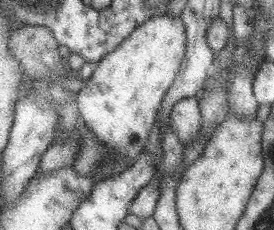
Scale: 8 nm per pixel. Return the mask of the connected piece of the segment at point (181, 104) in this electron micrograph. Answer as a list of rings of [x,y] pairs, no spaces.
[[[194,96],[178,100],[170,110],[169,127],[180,142],[187,144],[198,136],[198,126],[202,122],[198,101]]]

